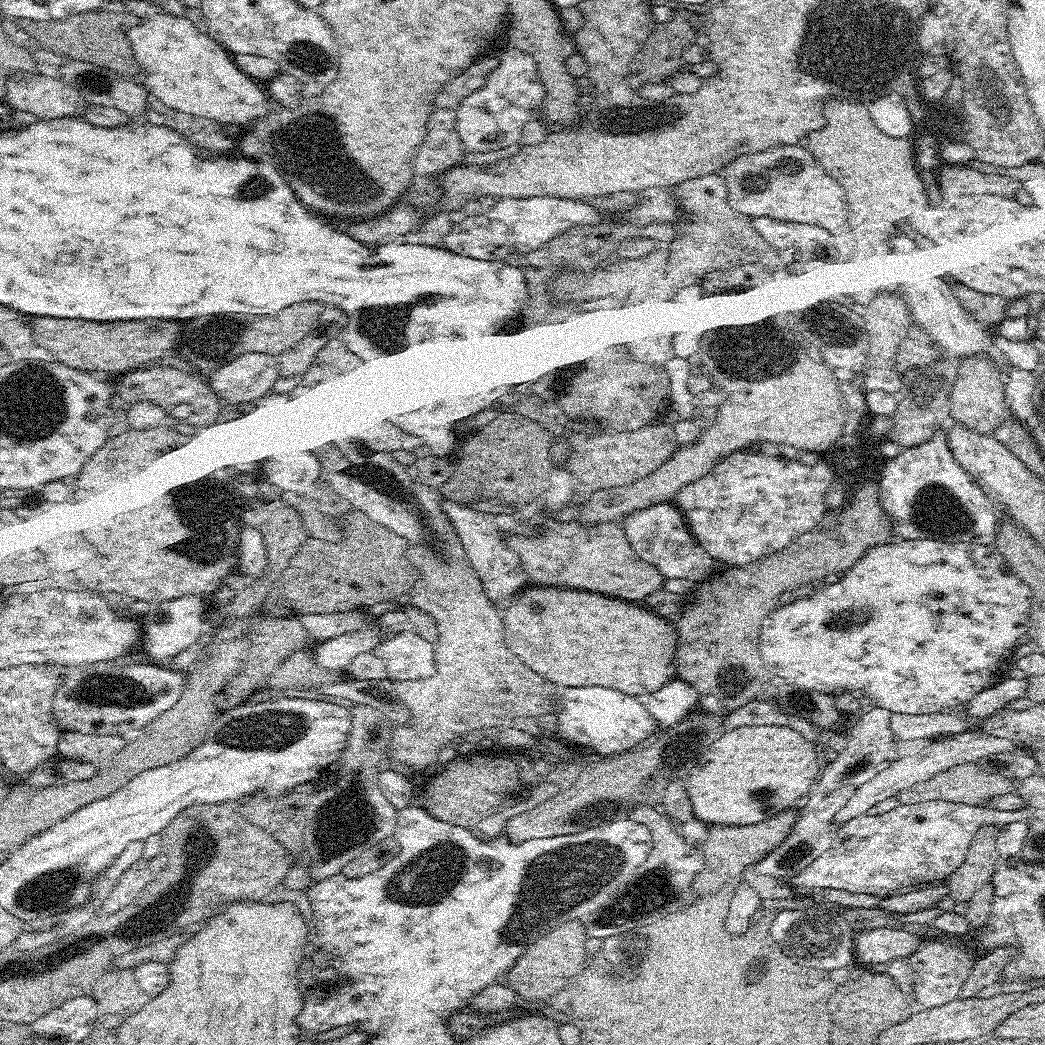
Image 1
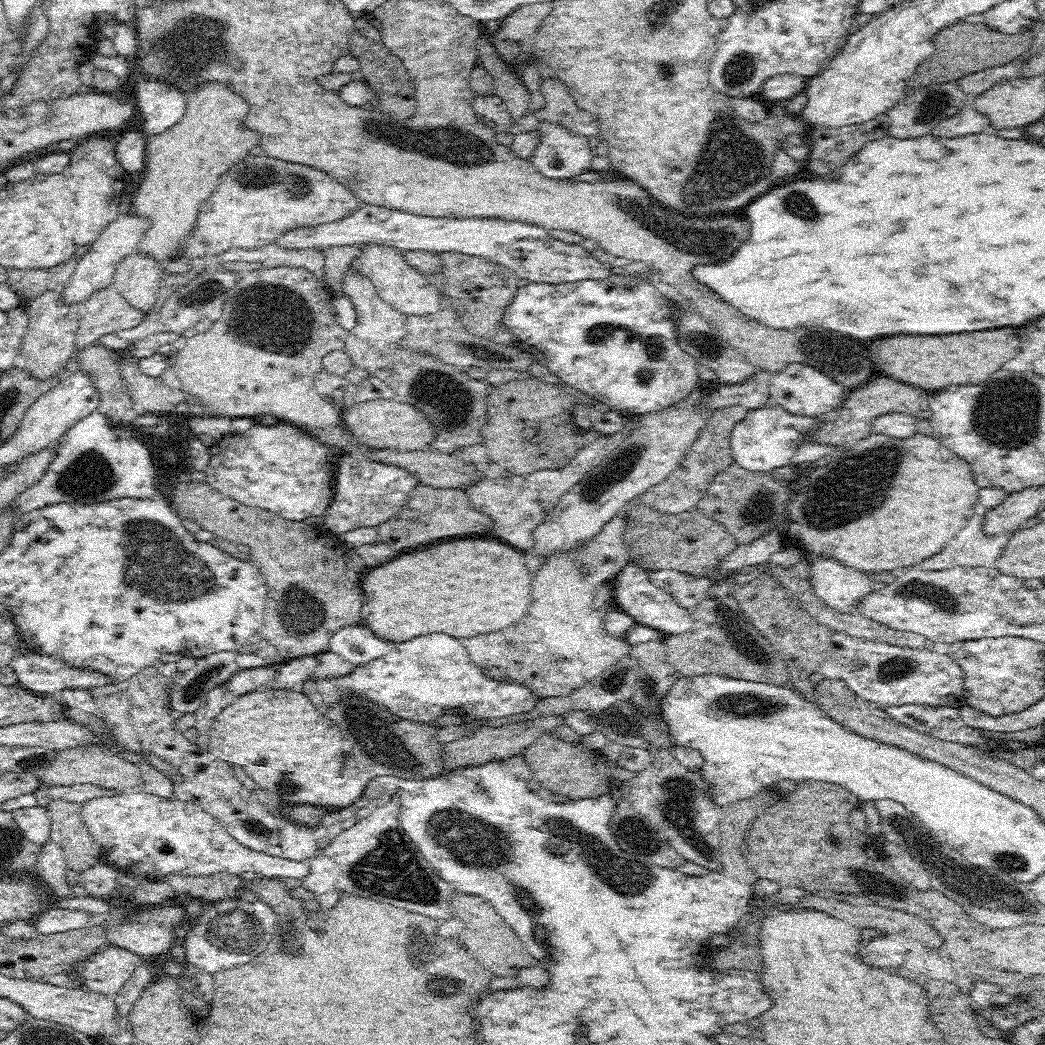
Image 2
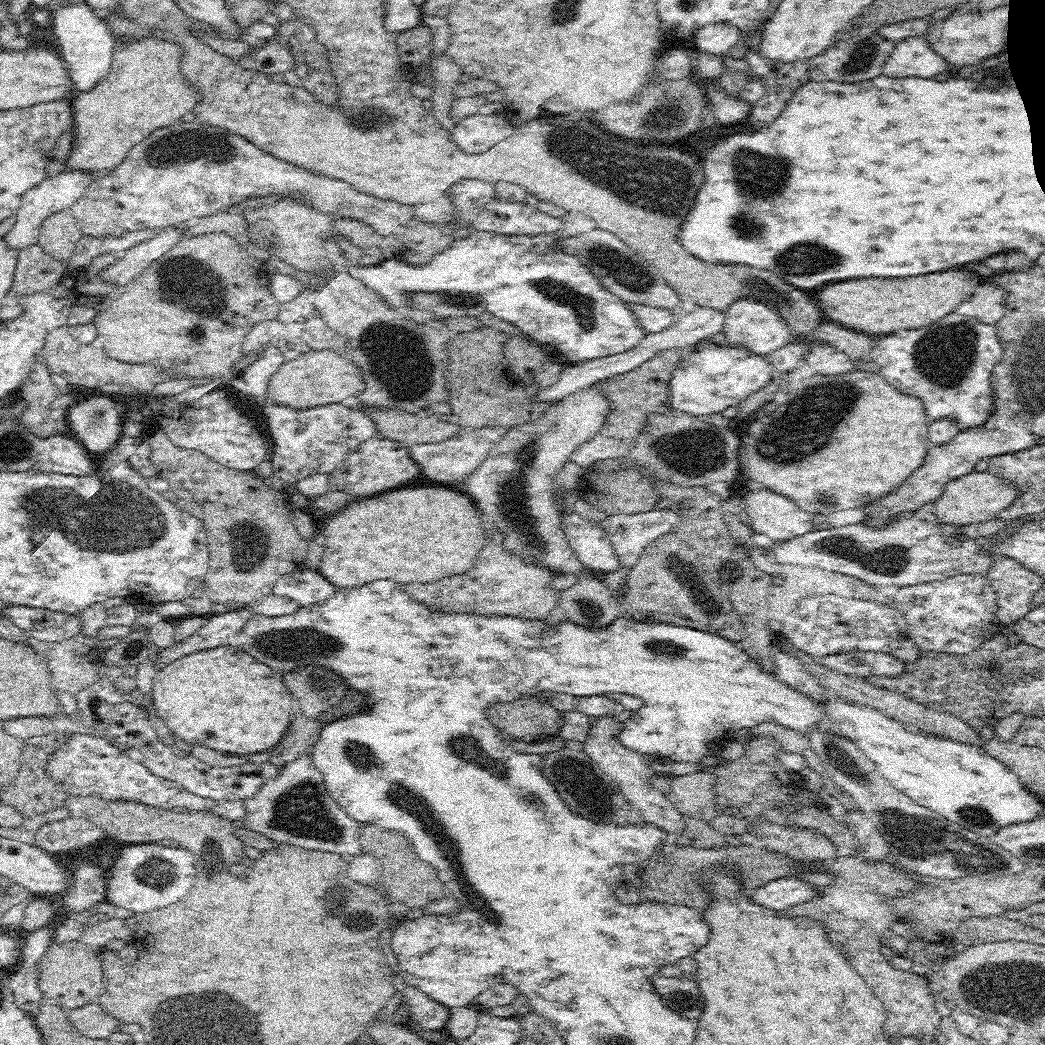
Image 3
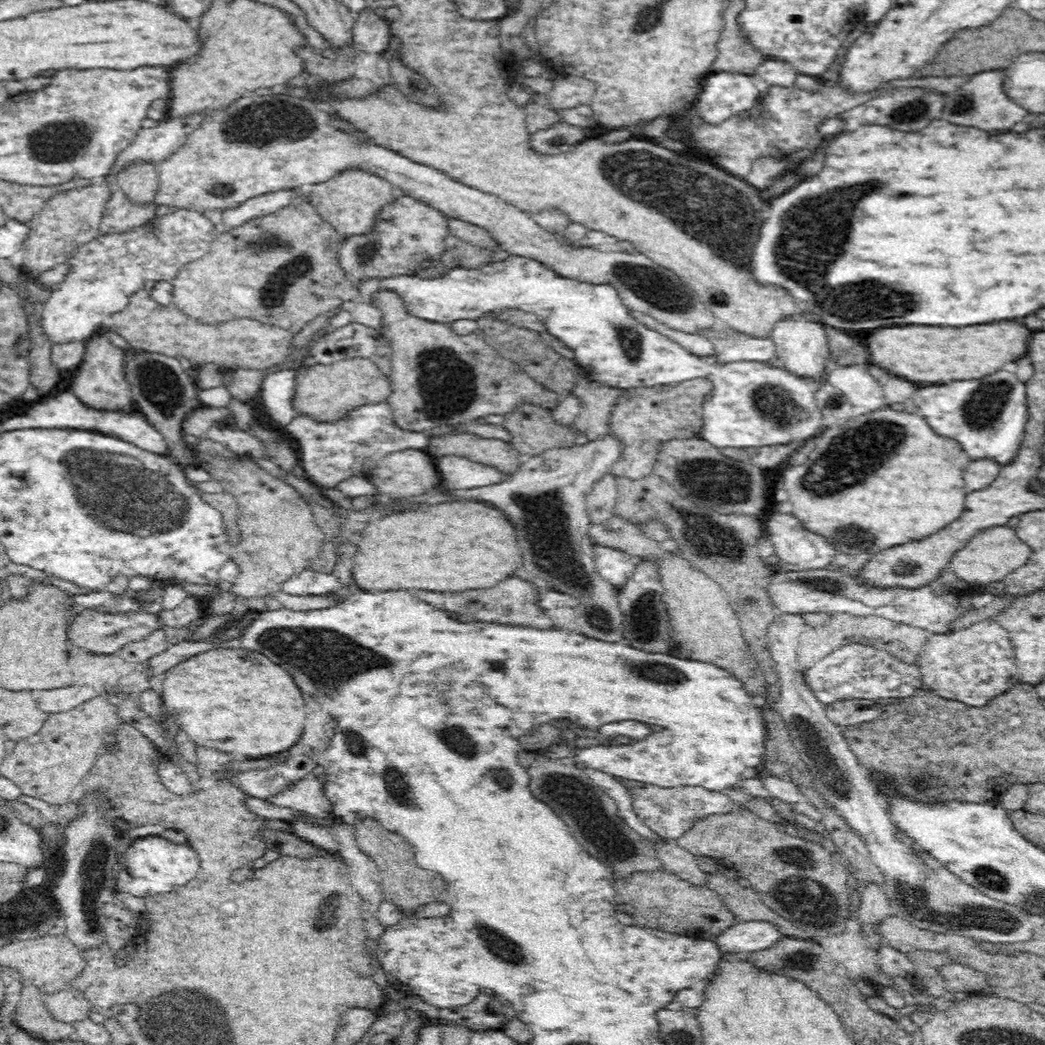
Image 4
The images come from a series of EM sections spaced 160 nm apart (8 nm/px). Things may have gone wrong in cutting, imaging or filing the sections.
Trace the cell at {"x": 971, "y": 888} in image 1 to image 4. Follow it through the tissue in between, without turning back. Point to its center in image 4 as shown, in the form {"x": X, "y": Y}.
{"x": 15, "y": 713}

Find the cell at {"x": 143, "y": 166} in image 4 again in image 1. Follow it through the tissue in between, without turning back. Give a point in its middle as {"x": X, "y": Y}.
{"x": 886, "y": 321}

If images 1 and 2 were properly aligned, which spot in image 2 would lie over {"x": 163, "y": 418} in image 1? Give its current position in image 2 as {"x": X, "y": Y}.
{"x": 880, "y": 435}

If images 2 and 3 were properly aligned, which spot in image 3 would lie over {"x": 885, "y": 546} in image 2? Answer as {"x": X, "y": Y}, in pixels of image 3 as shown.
{"x": 826, "y": 493}

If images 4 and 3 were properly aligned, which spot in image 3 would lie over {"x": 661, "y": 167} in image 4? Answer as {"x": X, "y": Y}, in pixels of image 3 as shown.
{"x": 607, "y": 139}

